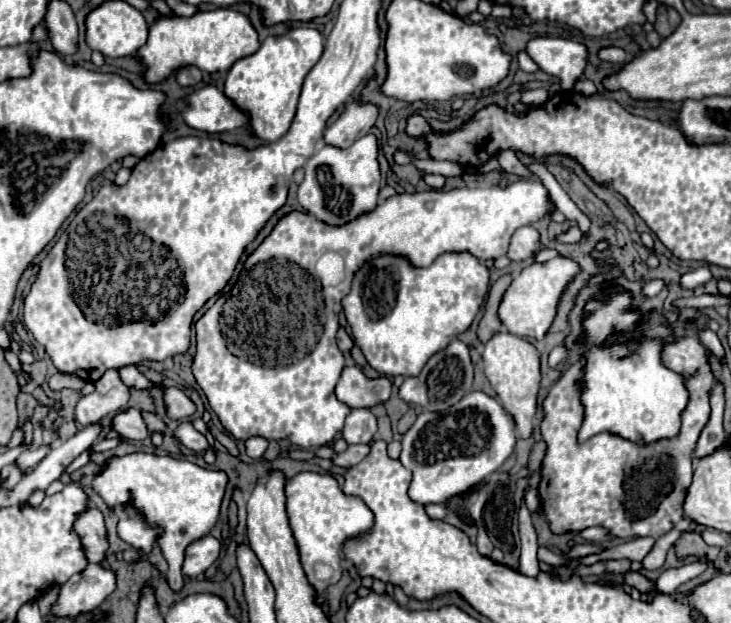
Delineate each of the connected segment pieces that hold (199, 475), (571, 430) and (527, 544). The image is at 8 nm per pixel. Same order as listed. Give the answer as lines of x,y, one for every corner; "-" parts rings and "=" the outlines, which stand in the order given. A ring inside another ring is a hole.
133,453
109,459
107,471
93,477
93,489
105,499
109,507
123,507
133,499
135,507
141,509
145,521
165,531
165,535
159,537
159,547
169,563
165,577
169,587
179,591
183,587
181,563
185,559
185,549
193,541
209,535
209,531
217,523
227,481
229,477
225,471
203,469
185,459
=
697,335
667,341
661,349
661,363
665,363
671,371
681,373
689,391
689,403
681,413
681,431
673,439
659,439
639,445
605,431
585,443
579,443
577,433
585,417
581,403
585,357
569,365
569,369
549,391
543,401
545,419
541,423
541,435
547,443
547,453
543,459
539,497
541,509
553,533
581,531
585,527
599,525
605,527
609,535
621,539
647,535
657,539
669,533
683,517
685,491
693,479
693,451
711,415
709,391
715,377
709,363
709,351
-
615,499
623,501
621,509
611,507
=
525,503
519,511
519,535
521,535
521,557
519,557
519,571
535,577
539,573
539,561
537,561
537,535
531,525
531,517

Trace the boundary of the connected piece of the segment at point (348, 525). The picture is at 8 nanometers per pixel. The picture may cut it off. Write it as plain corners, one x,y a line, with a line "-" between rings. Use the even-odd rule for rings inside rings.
299,473
293,479
287,481
285,487
287,493
287,515
291,521
293,537
297,541
299,553
301,553
301,565
309,579
309,585
321,593
329,585
337,583
341,579
343,567
341,567
341,549
347,539
355,539
359,535
365,535
373,527
373,513
365,505
361,497
345,495
331,475
321,473
-
325,563
333,567
335,573
315,573
315,565

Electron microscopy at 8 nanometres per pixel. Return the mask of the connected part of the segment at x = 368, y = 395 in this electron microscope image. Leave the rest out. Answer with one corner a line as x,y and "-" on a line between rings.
353,365
343,369
335,393
337,399
349,407
373,407
389,399
391,381
385,377
367,379
363,371
357,365

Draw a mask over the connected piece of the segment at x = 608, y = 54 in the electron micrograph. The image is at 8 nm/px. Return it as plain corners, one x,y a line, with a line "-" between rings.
609,47
609,49
603,49
601,53
599,53
599,57
603,59
603,61
613,61
613,63
623,63
625,61
625,51
623,49
617,49
617,47

